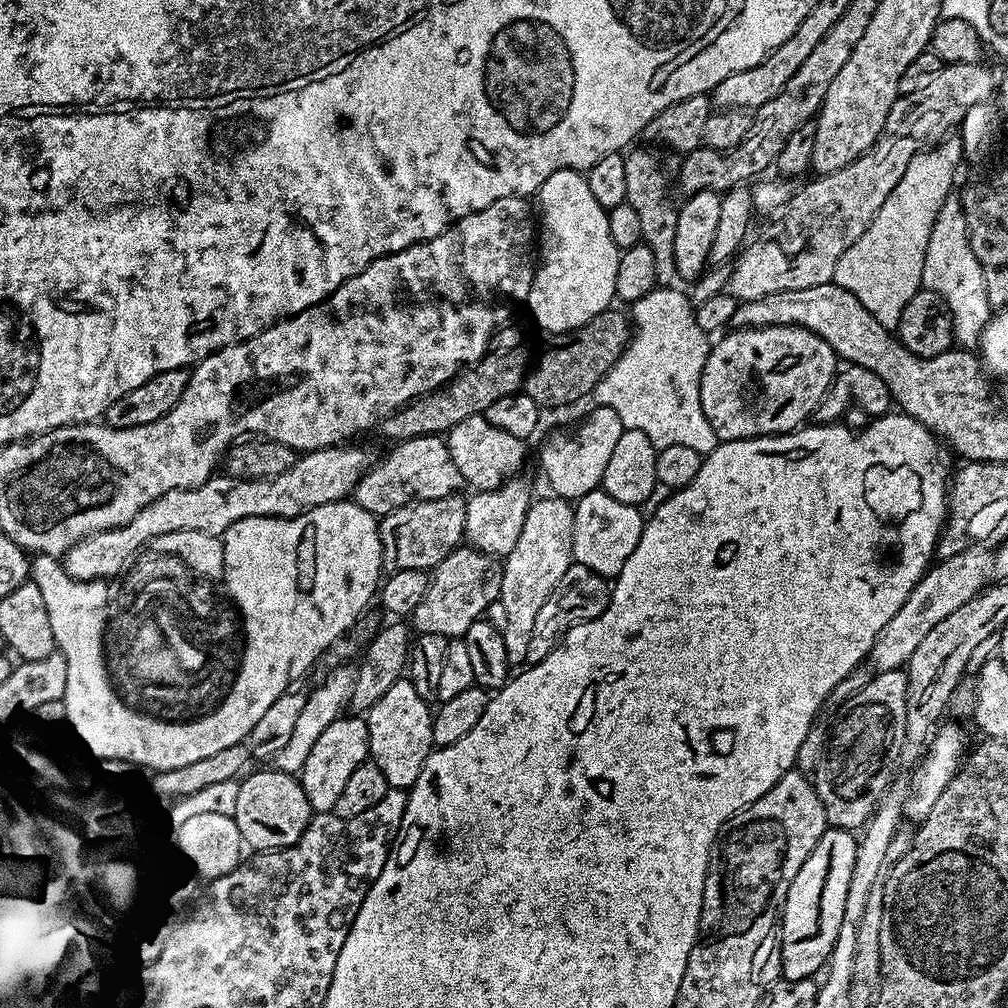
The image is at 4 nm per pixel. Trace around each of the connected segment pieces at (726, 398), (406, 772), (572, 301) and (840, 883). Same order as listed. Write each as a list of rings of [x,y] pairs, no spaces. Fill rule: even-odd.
[[[798,326],[737,328],[724,335],[708,349],[700,383],[702,410],[710,426],[714,426],[717,441],[752,440],[756,436],[779,436],[781,432],[796,431],[807,421],[804,420],[807,416],[815,413],[818,402],[822,402],[835,380],[838,371],[836,351],[818,334]]]
[[[402,678],[374,702],[374,706],[366,713],[368,722],[368,754],[371,763],[386,774],[389,788],[411,790],[418,782],[418,774],[422,774],[422,766],[426,758],[434,751],[432,743],[433,709],[429,701],[424,700],[414,690],[411,679]]]
[[[573,168],[558,170],[542,182],[538,193],[538,224],[542,235],[538,240],[538,263],[536,276],[532,279],[530,294],[526,308],[532,311],[536,324],[545,333],[569,332],[594,318],[599,312],[609,311],[616,295],[614,278],[618,278],[618,262],[622,249],[610,238],[610,222],[608,213],[598,206],[594,193],[588,185],[588,177],[584,172],[576,172]]]
[[[829,827],[822,834],[810,858],[802,862],[802,870],[794,874],[794,882],[790,882],[790,890],[786,894],[778,929],[780,970],[783,979],[806,980],[815,977],[817,975],[815,972],[819,973],[827,965],[828,955],[834,950],[838,930],[842,926],[842,910],[846,910],[846,890],[850,890],[850,874],[854,874],[857,843],[857,837],[849,829]]]

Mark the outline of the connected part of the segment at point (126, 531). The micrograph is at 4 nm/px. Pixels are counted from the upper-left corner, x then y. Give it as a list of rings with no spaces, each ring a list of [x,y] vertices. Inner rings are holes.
[[[333,446],[319,448],[313,452],[305,452],[295,462],[290,470],[278,474],[274,478],[265,480],[243,480],[227,474],[213,475],[211,480],[206,481],[197,488],[175,488],[162,498],[150,502],[130,522],[120,524],[116,528],[110,528],[105,532],[95,532],[92,536],[80,540],[66,554],[66,567],[77,580],[104,580],[116,578],[121,575],[137,559],[140,547],[151,545],[158,534],[170,534],[170,530],[202,530],[215,536],[220,536],[234,522],[242,522],[242,518],[254,518],[255,516],[274,516],[287,518],[301,516],[303,512],[314,510],[323,504],[333,504],[339,500],[349,499],[355,493],[356,483],[372,469],[374,456],[371,456],[364,448],[348,448],[352,446]]]

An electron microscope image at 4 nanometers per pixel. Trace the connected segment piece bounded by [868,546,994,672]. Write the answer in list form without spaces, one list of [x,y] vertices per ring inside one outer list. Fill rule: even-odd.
[[[973,546],[962,554],[937,559],[929,567],[923,578],[914,586],[910,598],[902,602],[898,614],[894,614],[894,618],[890,618],[886,626],[882,626],[874,646],[869,650],[868,660],[876,672],[903,669],[908,663],[910,654],[918,650],[922,638],[926,638],[926,634],[930,634],[930,630],[934,630],[934,626],[938,626],[942,618],[954,614],[958,606],[966,606],[966,602],[980,595],[988,582],[986,581],[988,572],[990,576],[994,568],[994,556],[991,551],[987,552],[988,550],[984,546]]]

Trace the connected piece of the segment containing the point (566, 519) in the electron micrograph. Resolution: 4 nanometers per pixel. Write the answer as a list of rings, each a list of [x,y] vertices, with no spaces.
[[[533,499],[526,514],[526,522],[522,522],[522,534],[518,537],[518,543],[502,560],[504,573],[499,600],[507,609],[507,627],[503,633],[506,656],[509,665],[512,666],[525,663],[526,653],[530,647],[530,634],[534,634],[534,622],[538,619],[542,605],[546,598],[550,598],[550,594],[554,594],[554,586],[562,582],[562,574],[566,574],[568,567],[574,563],[572,547],[576,509],[567,500],[547,499]]]

